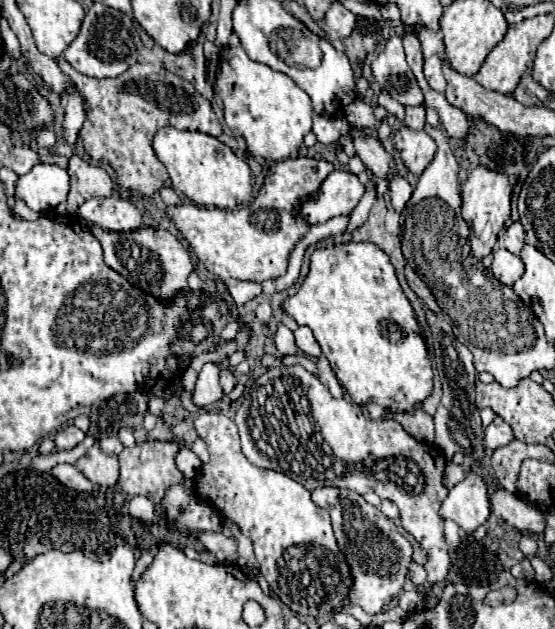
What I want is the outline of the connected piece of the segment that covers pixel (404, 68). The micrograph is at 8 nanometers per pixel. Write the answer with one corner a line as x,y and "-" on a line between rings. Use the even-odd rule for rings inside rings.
398,35
390,37
384,49
372,61
372,75
380,85
380,89
384,89
390,97
394,97
404,107
424,105
424,95
406,63
402,39

